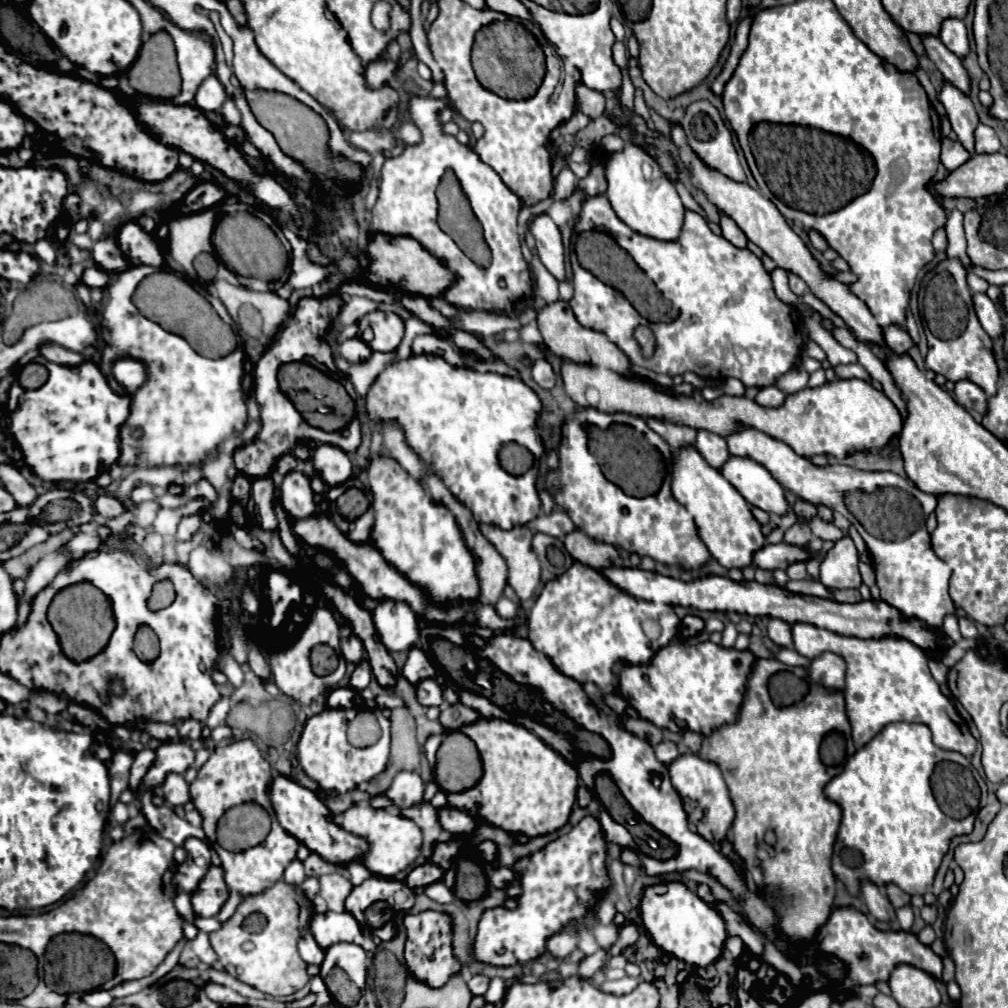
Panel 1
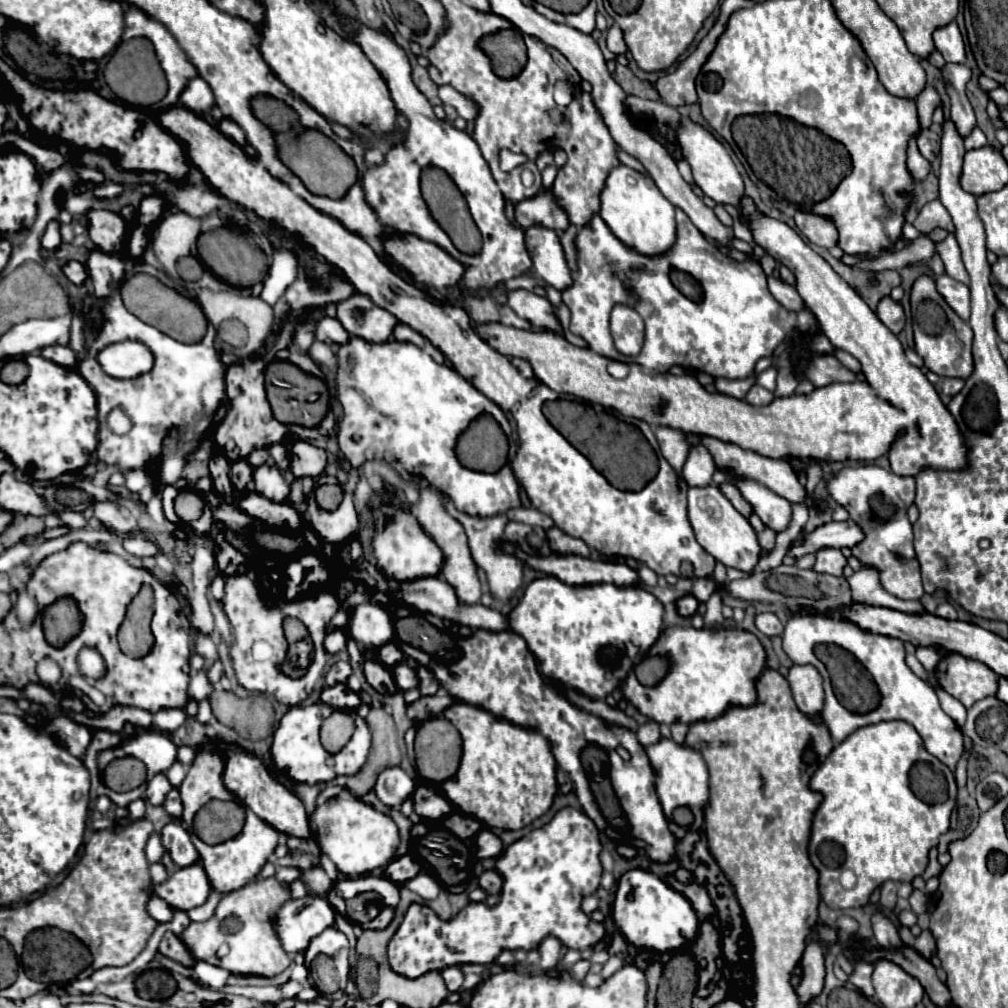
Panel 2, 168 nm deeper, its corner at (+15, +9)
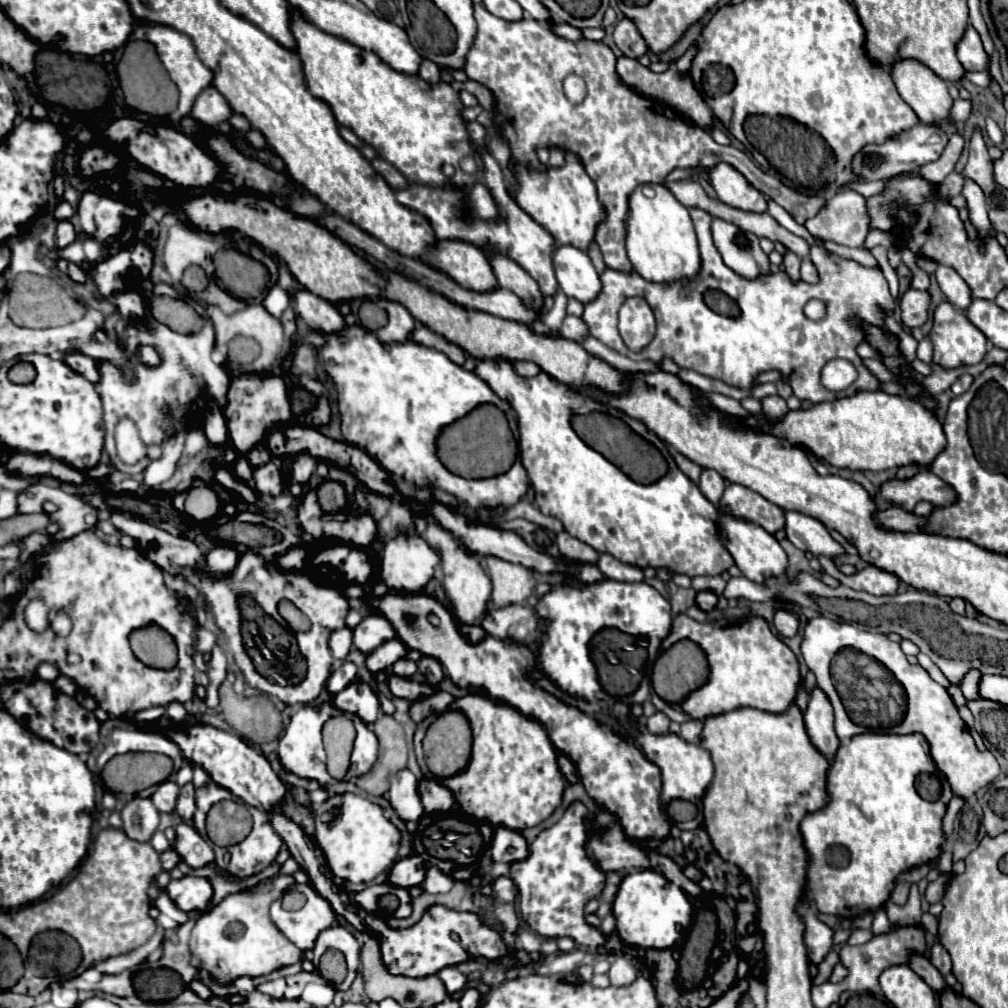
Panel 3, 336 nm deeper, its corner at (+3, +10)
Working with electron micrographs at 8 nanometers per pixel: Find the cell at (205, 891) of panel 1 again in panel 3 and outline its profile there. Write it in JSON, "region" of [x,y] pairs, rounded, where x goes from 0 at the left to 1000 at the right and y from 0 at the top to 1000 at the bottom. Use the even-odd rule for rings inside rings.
{"region":[[[184,868],[182,872],[170,872],[166,878],[170,894],[184,906],[205,904],[211,890],[211,880],[203,870]]]}

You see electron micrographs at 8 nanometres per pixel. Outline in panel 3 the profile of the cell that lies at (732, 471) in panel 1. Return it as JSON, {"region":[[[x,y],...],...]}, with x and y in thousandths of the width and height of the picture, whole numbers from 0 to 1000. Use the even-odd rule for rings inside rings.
{"region":[[[781,507],[779,513],[781,513],[781,521],[779,521],[781,535],[791,545],[805,547],[807,551],[818,551],[822,555],[838,551],[836,541],[822,531],[822,527],[814,517],[791,507]]]}

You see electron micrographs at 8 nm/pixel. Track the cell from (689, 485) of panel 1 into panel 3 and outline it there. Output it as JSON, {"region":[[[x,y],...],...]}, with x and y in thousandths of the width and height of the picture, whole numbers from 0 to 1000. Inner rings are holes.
{"region":[[[715,509],[715,533],[719,533],[723,537],[723,549],[727,551],[729,561],[735,564],[735,568],[741,574],[745,574],[749,578],[759,578],[765,572],[779,570],[779,564],[783,559],[781,559],[781,551],[779,551],[777,543],[773,541],[773,537],[767,531],[757,527],[753,521]]]}

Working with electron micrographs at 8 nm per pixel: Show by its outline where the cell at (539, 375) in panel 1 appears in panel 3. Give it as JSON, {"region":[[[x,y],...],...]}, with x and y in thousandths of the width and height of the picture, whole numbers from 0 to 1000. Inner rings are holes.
{"region":[[[509,358],[509,366],[517,374],[531,374],[533,370],[537,370],[537,366],[527,358]]]}

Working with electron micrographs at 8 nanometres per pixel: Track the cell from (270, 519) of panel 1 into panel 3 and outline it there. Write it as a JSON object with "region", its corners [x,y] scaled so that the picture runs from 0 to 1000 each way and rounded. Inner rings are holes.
{"region":[[[237,451],[237,453],[233,455],[233,459],[231,459],[231,469],[233,469],[239,477],[247,477],[249,471],[251,471],[251,463],[247,461],[247,457],[245,457],[241,451]]]}

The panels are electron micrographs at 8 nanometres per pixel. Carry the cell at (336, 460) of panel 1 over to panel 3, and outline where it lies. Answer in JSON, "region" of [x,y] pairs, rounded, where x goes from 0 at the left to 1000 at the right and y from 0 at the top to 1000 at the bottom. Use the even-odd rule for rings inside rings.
{"region":[[[297,449],[297,451],[289,457],[289,473],[291,473],[295,479],[303,481],[303,479],[307,477],[309,469],[313,467],[313,463],[314,463],[314,457],[313,457],[311,453],[307,453],[305,449]]]}

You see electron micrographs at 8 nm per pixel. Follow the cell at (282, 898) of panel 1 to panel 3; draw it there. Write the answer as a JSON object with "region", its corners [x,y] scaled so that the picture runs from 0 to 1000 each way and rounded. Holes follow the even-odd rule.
{"region":[[[273,868],[269,884],[237,884],[225,888],[217,898],[209,900],[203,908],[199,908],[189,924],[189,957],[193,961],[203,961],[217,977],[227,977],[235,969],[247,967],[267,967],[273,961],[297,955],[301,951],[301,943],[293,939],[269,914],[267,900],[273,892],[277,892],[283,882],[289,882],[291,870]]]}

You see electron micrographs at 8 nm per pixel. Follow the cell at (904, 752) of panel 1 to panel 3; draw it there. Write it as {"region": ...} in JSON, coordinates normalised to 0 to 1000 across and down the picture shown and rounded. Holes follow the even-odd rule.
{"region":[[[856,727],[832,741],[828,755],[820,767],[820,787],[824,791],[820,801],[803,807],[793,818],[797,838],[803,848],[803,858],[801,858],[803,892],[814,906],[846,912],[856,906],[868,904],[876,900],[876,896],[882,892],[892,866],[932,850],[932,846],[936,844],[934,813],[939,803],[938,798],[940,798],[946,789],[938,774],[935,775],[934,787],[934,777],[930,769],[912,769],[912,767],[926,767],[928,763],[930,761],[922,749],[922,739],[918,731],[912,727],[906,729]],[[828,836],[830,838],[834,836],[832,840],[838,840],[838,844],[842,844],[842,856],[838,860],[824,860],[818,852],[820,842]]]}

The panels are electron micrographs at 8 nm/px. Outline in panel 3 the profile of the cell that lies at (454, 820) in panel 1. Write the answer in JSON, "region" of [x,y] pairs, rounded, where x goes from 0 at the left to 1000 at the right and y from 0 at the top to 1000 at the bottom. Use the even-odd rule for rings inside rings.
{"region":[[[418,773],[416,781],[414,781],[420,801],[424,807],[428,805],[445,805],[449,799],[449,789],[445,787],[445,783],[441,783],[441,779],[430,775],[430,773]]]}

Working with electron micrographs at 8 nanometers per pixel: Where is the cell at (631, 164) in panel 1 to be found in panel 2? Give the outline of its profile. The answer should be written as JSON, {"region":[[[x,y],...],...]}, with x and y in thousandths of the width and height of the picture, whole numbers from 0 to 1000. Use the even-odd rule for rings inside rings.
{"region":[[[614,163],[604,171],[600,188],[596,188],[594,212],[616,240],[636,252],[656,252],[670,240],[670,206],[666,206],[666,200],[656,192],[656,188],[652,188],[650,181],[642,173],[620,163]]]}

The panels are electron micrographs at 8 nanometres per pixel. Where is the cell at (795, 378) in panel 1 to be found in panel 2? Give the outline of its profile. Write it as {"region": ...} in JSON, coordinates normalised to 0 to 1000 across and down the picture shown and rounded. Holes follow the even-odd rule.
{"region":[[[761,365],[761,367],[753,369],[749,377],[751,377],[753,383],[769,389],[769,385],[771,385],[771,365]]]}

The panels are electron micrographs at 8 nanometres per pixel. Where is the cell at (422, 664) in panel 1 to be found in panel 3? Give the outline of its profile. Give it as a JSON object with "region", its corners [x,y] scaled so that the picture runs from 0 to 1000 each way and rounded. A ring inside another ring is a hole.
{"region":[[[396,634],[382,636],[382,640],[378,640],[378,644],[372,644],[370,648],[364,650],[362,660],[368,668],[374,668],[374,666],[386,664],[394,654],[402,652],[402,648],[404,648],[404,642]]]}

